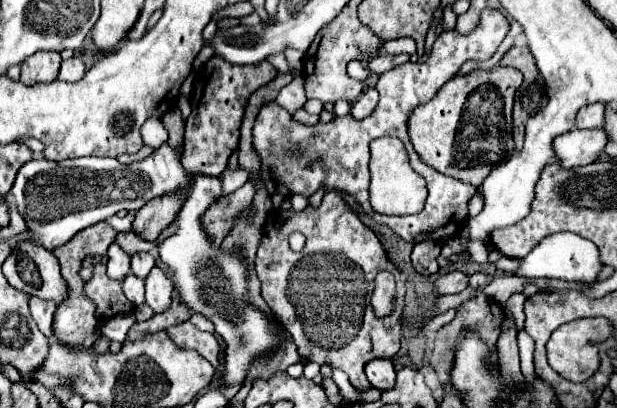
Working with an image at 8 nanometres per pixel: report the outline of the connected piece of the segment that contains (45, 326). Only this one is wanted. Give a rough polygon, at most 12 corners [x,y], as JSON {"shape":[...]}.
{"shape":[[30,297],[30,313],[38,329],[52,339],[56,305]]}

